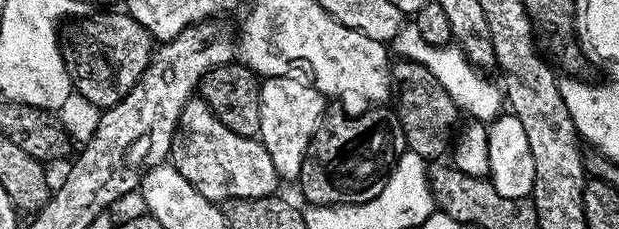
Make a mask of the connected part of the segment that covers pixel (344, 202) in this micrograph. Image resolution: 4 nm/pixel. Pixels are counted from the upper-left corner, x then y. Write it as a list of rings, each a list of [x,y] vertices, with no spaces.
[[[377,106],[374,110],[353,115],[333,108],[326,109],[317,130],[311,136],[309,146],[300,155],[301,194],[309,206],[358,206],[361,202],[370,202],[389,183],[389,174],[402,153],[401,122],[392,109],[389,111]]]

